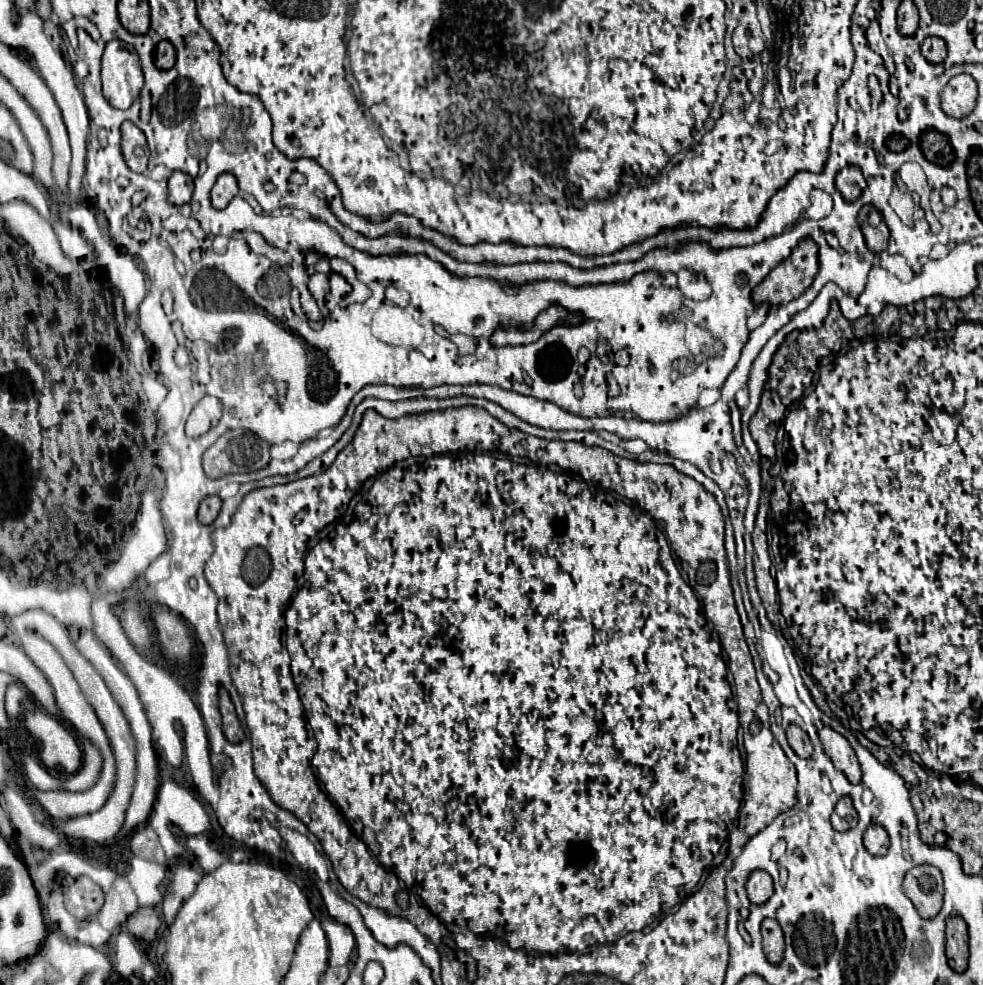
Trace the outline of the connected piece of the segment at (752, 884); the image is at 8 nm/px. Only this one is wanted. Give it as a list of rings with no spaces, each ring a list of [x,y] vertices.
[[[754,871],[746,883],[746,889],[748,889],[748,899],[756,905],[762,905],[766,903],[772,893],[774,893],[774,887],[772,887],[772,877],[764,871]]]

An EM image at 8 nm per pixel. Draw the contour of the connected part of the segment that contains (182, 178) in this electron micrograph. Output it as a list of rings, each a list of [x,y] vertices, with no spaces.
[[[174,171],[172,177],[168,179],[168,201],[176,207],[186,205],[192,197],[194,191],[194,181],[182,171]]]

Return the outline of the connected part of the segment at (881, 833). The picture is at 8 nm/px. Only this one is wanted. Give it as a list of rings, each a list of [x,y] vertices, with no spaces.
[[[870,825],[864,833],[864,847],[870,855],[886,855],[890,847],[888,833],[880,825]]]

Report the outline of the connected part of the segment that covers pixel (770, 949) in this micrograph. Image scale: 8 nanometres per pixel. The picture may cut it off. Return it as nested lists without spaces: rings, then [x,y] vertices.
[[[776,919],[762,921],[762,937],[764,937],[764,953],[772,965],[778,965],[784,955],[784,933]]]

